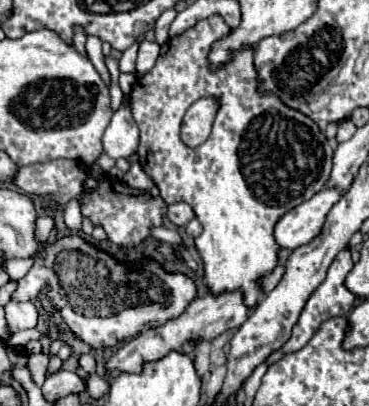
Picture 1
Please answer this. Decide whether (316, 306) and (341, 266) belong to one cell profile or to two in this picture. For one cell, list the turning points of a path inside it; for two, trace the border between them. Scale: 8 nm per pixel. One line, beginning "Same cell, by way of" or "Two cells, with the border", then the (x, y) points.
Same cell, by way of (323, 299)

